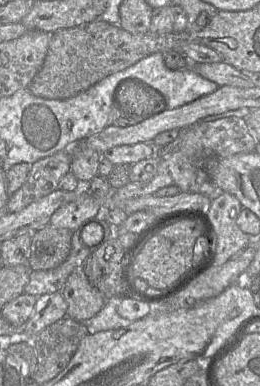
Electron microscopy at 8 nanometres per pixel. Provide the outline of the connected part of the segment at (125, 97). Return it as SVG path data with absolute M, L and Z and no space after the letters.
M128 78L114 92L111 125L135 125L165 110L166 100L160 92L139 79Z

